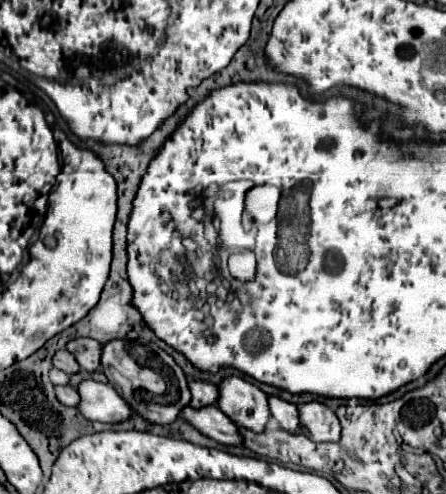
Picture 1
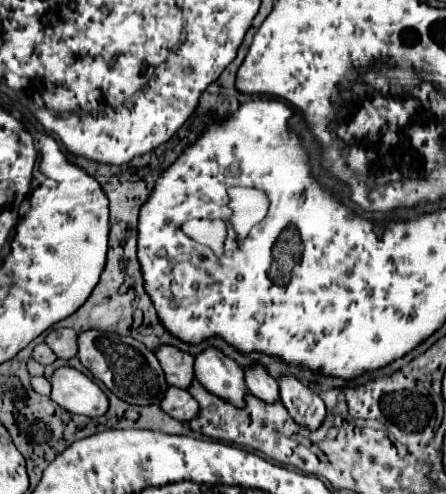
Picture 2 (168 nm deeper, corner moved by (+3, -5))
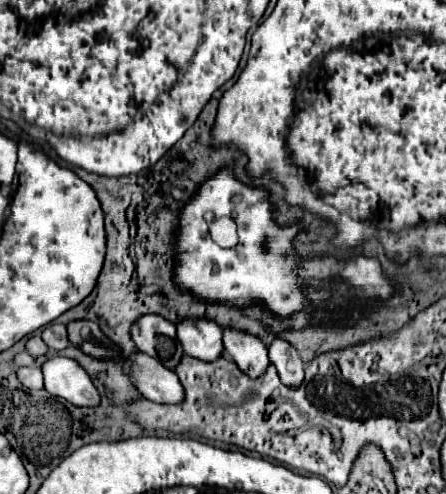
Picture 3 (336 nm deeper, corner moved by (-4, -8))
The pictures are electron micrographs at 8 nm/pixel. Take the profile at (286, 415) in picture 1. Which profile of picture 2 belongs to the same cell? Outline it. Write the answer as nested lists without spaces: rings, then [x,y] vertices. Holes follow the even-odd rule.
[[[254,367],[254,369],[246,369],[246,385],[248,391],[262,399],[264,403],[278,403],[280,401],[280,387],[278,383],[262,369],[262,367]]]

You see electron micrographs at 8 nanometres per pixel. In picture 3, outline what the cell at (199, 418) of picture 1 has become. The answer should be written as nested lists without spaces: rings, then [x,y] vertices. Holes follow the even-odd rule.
[[[139,350],[131,356],[129,374],[139,394],[147,400],[159,404],[177,404],[183,400],[183,386],[177,374]]]

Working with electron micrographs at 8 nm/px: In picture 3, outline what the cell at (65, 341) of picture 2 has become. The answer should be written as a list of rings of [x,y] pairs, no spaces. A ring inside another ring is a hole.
[[[47,324],[43,334],[41,334],[43,342],[53,348],[53,350],[63,350],[69,346],[69,340],[67,340],[67,330],[63,324]]]

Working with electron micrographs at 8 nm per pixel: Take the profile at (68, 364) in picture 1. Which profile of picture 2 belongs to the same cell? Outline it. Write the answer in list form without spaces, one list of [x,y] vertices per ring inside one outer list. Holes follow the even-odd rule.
[[[40,343],[36,349],[34,349],[34,359],[38,361],[38,363],[42,363],[42,365],[52,365],[54,361],[56,361],[56,355],[52,353],[52,349],[48,349],[48,345],[46,343]]]

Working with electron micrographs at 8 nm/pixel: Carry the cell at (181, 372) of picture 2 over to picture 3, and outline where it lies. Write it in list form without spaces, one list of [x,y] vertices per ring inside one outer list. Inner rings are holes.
[[[161,314],[139,316],[139,320],[131,324],[131,338],[141,352],[153,356],[171,370],[183,356],[183,348],[175,338],[175,324]]]

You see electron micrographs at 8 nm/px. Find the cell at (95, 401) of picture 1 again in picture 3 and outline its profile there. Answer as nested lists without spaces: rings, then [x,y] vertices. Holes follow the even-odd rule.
[[[53,356],[43,362],[45,390],[53,396],[61,396],[75,406],[97,406],[99,392],[93,386],[87,372],[71,358]]]

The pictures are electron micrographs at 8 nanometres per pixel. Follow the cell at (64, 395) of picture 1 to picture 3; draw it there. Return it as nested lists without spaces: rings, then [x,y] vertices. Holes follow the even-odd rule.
[[[37,366],[17,368],[17,378],[27,388],[35,388],[35,390],[43,388],[43,374],[41,374],[41,370]]]

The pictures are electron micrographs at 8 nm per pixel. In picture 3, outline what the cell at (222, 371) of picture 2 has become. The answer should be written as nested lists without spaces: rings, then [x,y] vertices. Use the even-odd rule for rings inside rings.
[[[179,320],[177,340],[185,354],[199,360],[215,360],[223,352],[221,328],[213,320]]]

